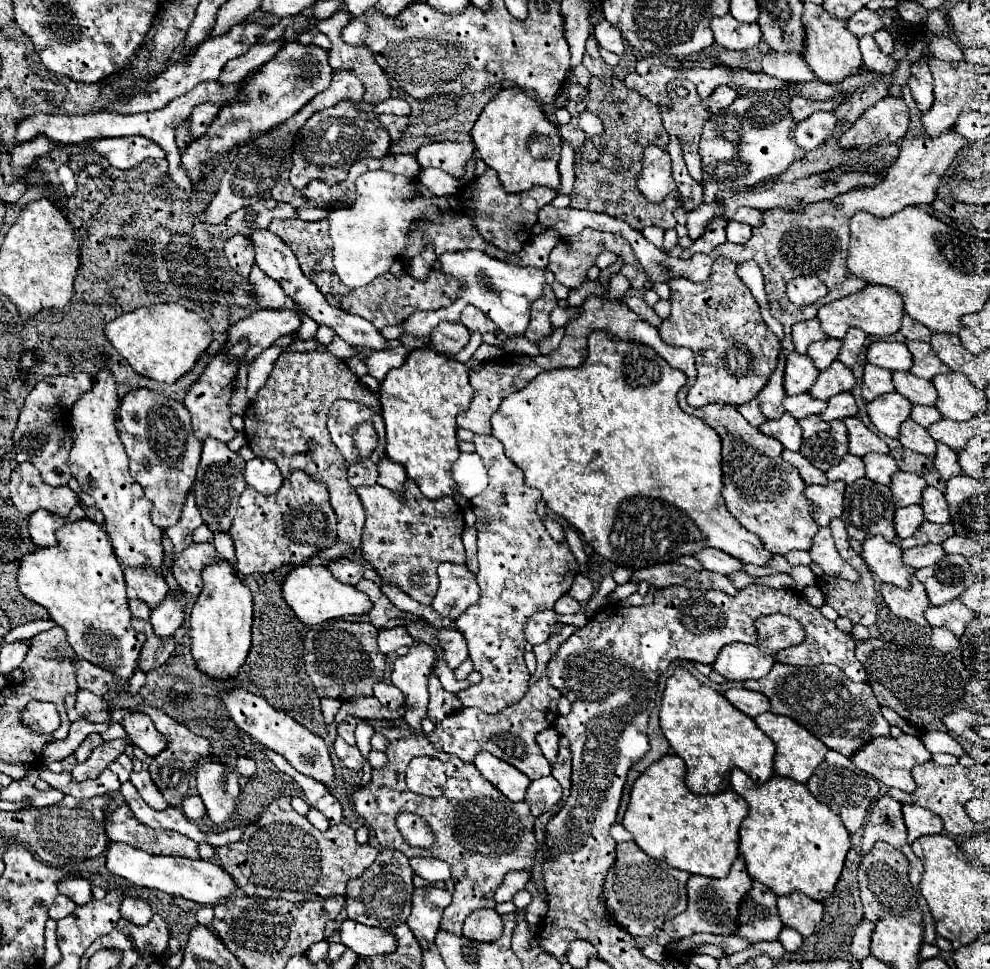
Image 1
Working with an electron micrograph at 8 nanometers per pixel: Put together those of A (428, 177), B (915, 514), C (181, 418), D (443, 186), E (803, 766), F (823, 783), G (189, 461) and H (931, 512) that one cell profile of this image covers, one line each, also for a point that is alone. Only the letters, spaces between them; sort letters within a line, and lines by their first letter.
A D
B
C G
E
F
H

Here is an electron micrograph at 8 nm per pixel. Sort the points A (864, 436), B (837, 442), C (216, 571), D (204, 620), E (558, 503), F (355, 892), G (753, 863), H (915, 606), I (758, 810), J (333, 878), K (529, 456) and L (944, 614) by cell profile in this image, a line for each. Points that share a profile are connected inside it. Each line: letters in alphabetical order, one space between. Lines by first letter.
A
B
C D
E K
F
G I
H
J
L

